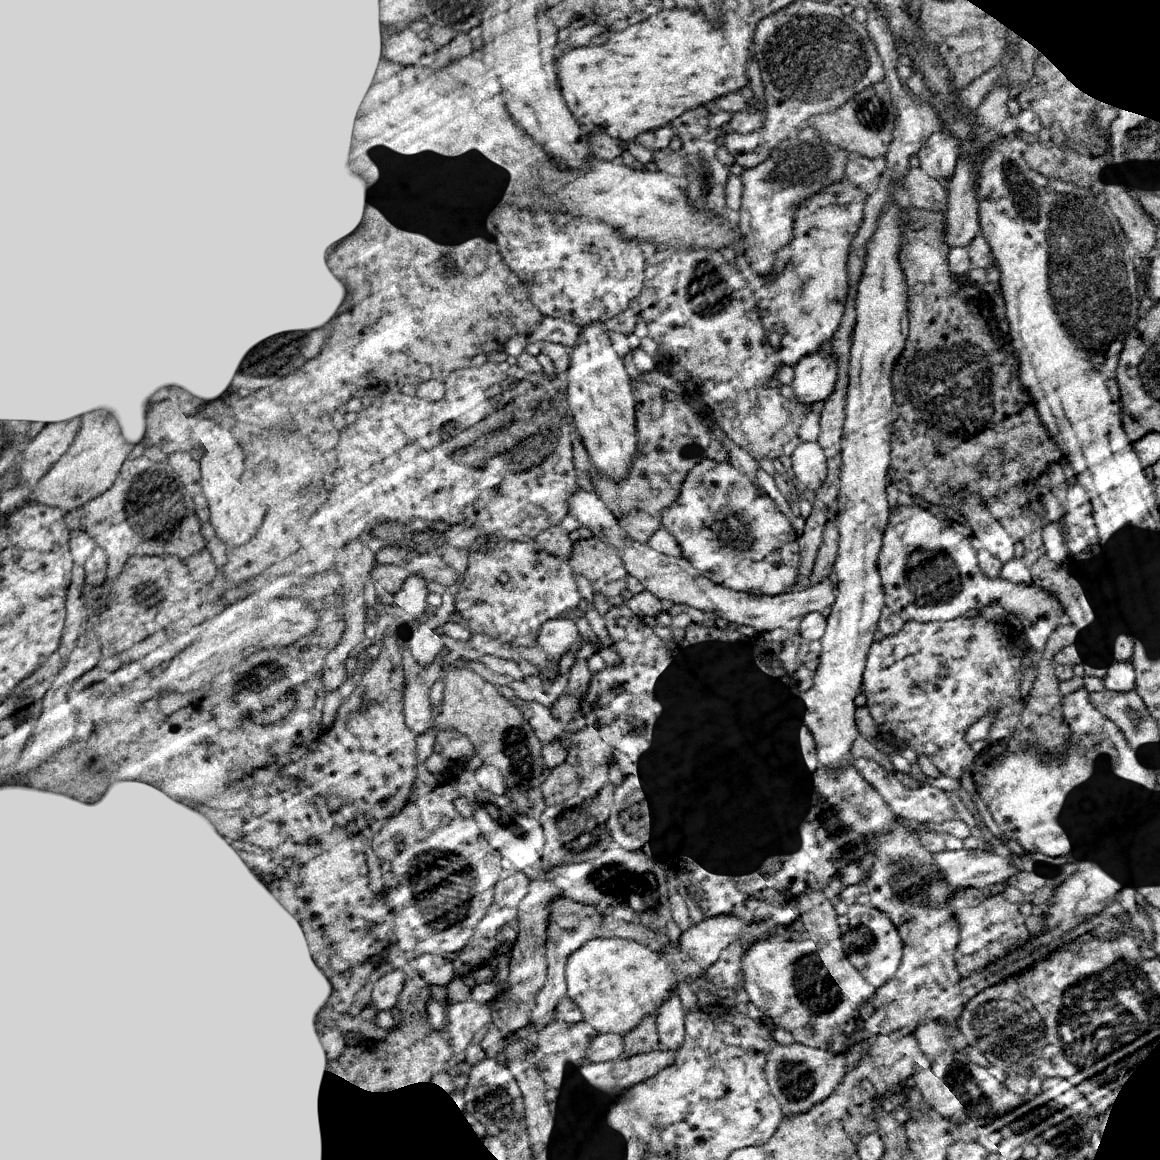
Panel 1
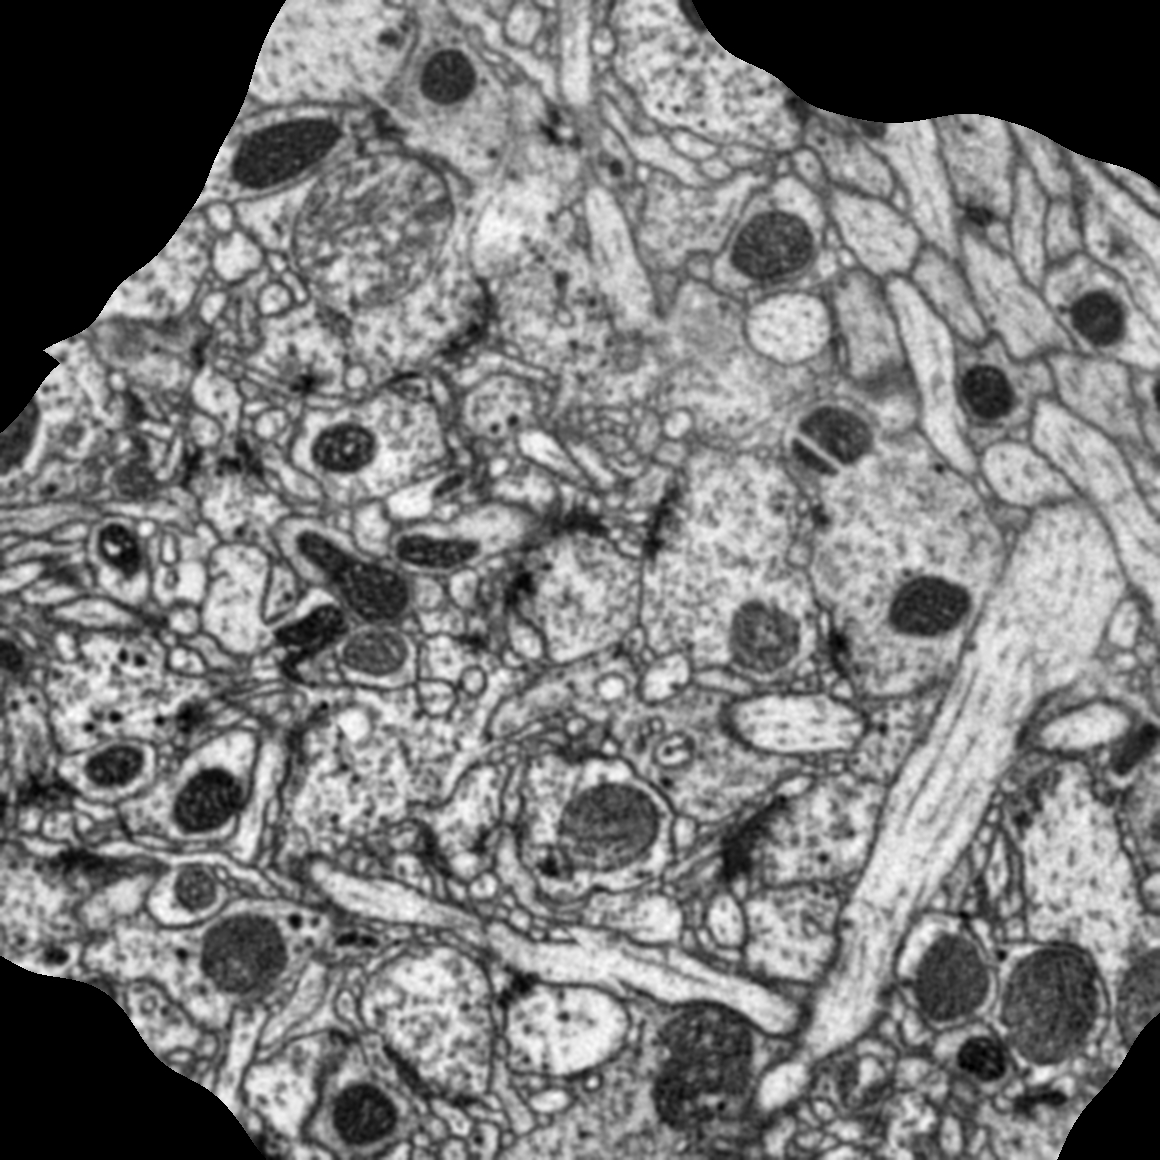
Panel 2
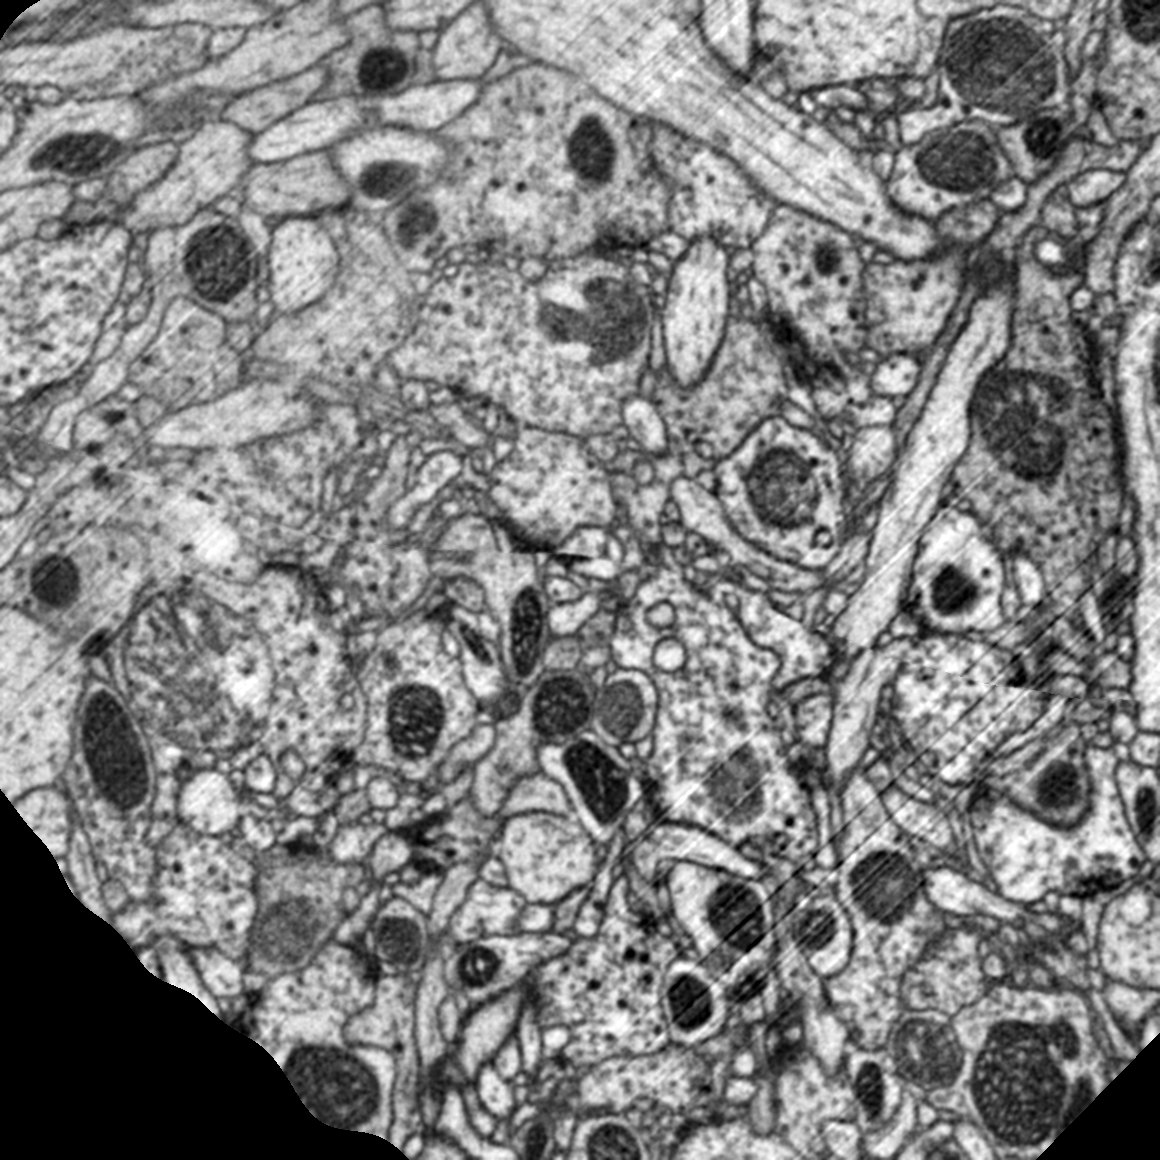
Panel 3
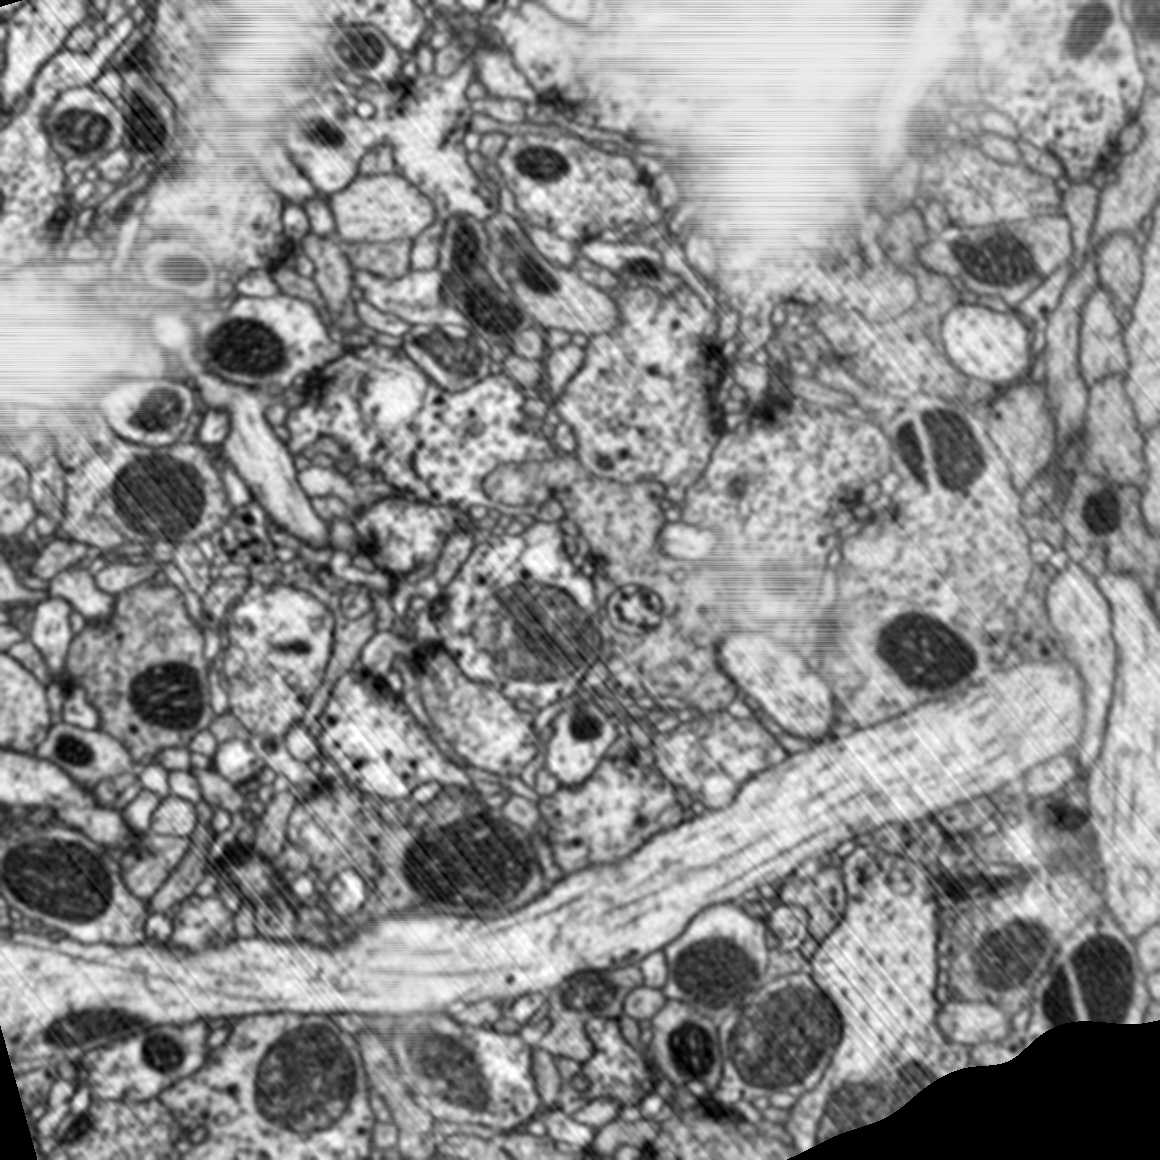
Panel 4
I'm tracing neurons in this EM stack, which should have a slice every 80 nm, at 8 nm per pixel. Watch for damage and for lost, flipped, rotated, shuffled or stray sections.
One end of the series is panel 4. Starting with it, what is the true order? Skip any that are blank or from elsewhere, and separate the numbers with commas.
4, 2, 3, 1

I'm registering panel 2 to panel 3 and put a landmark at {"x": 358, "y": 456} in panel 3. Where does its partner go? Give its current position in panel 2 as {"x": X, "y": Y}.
{"x": 598, "y": 403}

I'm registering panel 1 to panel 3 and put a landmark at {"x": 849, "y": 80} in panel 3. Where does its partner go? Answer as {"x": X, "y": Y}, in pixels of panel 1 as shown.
{"x": 677, "y": 121}

